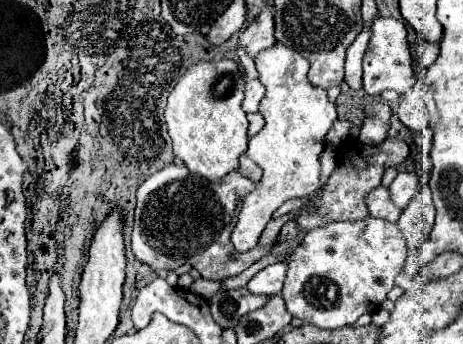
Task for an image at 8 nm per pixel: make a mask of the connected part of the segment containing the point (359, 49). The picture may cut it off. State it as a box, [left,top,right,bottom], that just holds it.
[346,28,370,90]

